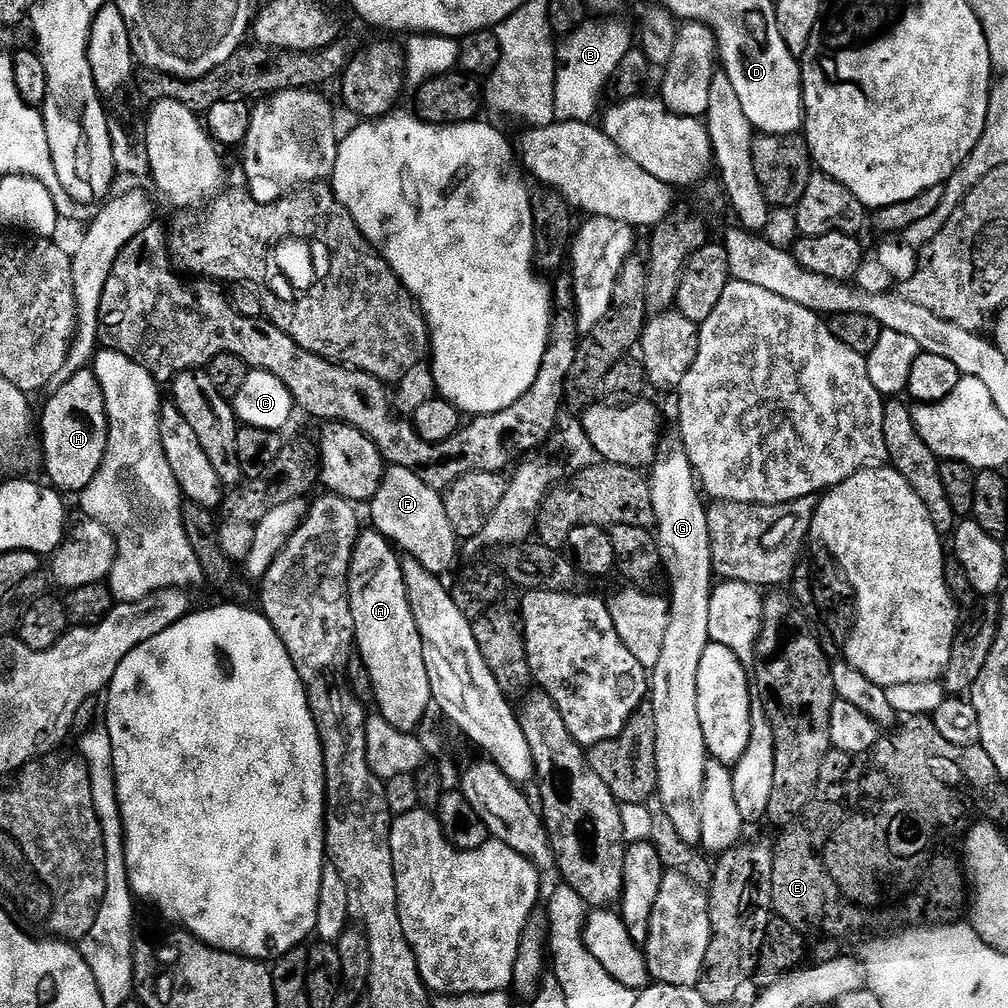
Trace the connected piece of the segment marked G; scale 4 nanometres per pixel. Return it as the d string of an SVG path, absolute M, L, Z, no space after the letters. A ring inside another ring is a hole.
M679 433L665 435L657 445L657 457L650 466L649 481L651 488L652 506L656 518L656 537L661 555L670 555L670 568L676 578L676 583L669 589L669 626L665 644L660 654L658 664L650 670L650 703L656 713L656 754L658 798L664 803L663 811L670 822L674 822L674 830L680 837L696 838L700 834L699 806L702 802L704 772L710 761L708 748L702 738L702 726L698 722L696 709L696 676L698 662L704 653L705 646L710 642L709 630L709 600L714 586L712 570L714 564L709 559L710 536L708 515L698 494L698 480L685 452L685 443Z

